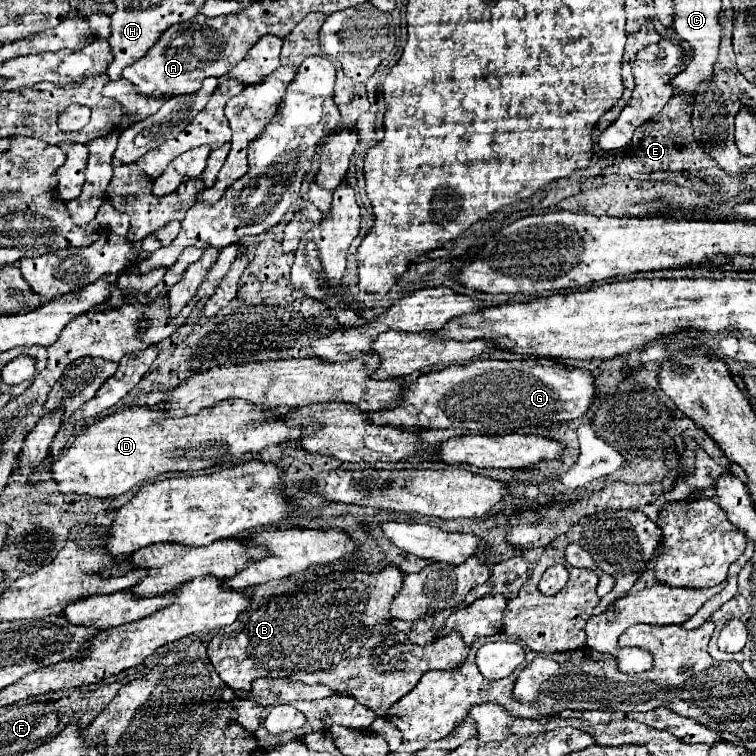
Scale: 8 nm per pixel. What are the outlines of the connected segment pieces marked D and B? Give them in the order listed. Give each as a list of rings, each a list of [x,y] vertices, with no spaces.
[[[244,400],[220,402],[212,408],[202,408],[194,416],[170,418],[162,410],[144,406],[126,408],[122,412],[102,416],[94,424],[82,428],[70,448],[50,464],[52,480],[62,494],[88,494],[94,498],[120,496],[138,482],[148,482],[166,472],[192,472],[226,464],[230,458],[240,458],[246,452],[258,452],[266,446],[276,446],[310,434],[312,426],[284,426],[284,420],[274,420],[276,412],[256,410]]]
[[[336,560],[310,566],[310,570],[296,576],[248,588],[242,594],[252,598],[250,608],[246,608],[234,624],[220,628],[214,634],[214,638],[208,642],[208,658],[218,676],[234,690],[250,690],[252,680],[260,676],[290,678],[306,684],[326,684],[342,694],[350,694],[360,704],[374,710],[376,716],[384,716],[388,706],[406,696],[428,670],[456,668],[470,650],[470,646],[464,646],[456,634],[448,634],[448,638],[440,638],[428,646],[414,646],[408,642],[408,638],[404,638],[404,634],[392,630],[392,626],[388,626],[390,604],[400,586],[402,572],[394,564],[370,574],[360,562]]]

